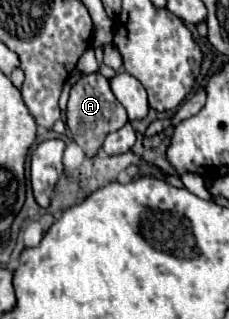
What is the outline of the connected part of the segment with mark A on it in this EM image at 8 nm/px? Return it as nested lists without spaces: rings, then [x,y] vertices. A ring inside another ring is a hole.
[[[92,73],[82,77],[70,91],[68,109],[66,109],[66,125],[72,133],[72,139],[82,147],[86,157],[94,157],[98,149],[104,143],[104,137],[128,123],[128,115],[124,113],[124,107],[116,101],[110,81],[102,77],[100,73]]]

